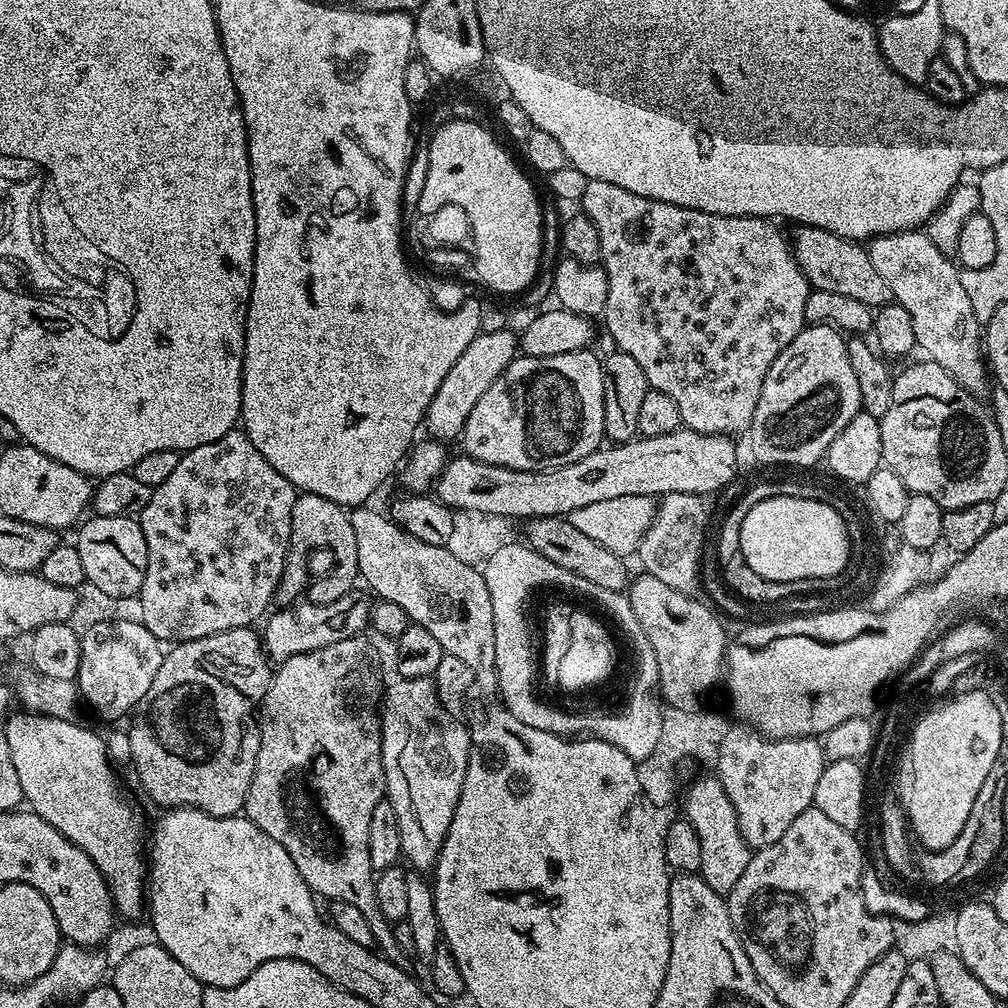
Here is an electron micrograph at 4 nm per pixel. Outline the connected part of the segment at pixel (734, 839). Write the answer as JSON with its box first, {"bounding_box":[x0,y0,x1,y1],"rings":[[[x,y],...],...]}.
{"bounding_box":[686,774,753,897],"rings":[[[708,774],[701,780],[696,780],[689,786],[688,792],[692,797],[688,800],[686,818],[694,830],[698,830],[698,842],[702,845],[702,866],[699,876],[704,879],[706,886],[719,896],[727,897],[728,893],[738,886],[738,878],[746,871],[753,849],[742,838],[742,830],[738,830],[738,818],[734,814],[734,806],[726,798],[722,790],[722,782],[715,775]]]}

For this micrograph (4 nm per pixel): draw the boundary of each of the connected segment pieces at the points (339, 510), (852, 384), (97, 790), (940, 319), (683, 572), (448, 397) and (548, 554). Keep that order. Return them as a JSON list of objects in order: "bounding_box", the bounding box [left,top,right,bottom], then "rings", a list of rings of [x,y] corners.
[{"bounding_box":[275,492,358,606],"rings":[[[309,492],[297,495],[294,510],[291,512],[291,540],[288,543],[287,562],[284,566],[283,576],[276,591],[275,601],[287,606],[299,601],[303,596],[310,573],[308,571],[308,558],[314,549],[328,548],[337,558],[336,568],[330,574],[317,576],[308,588],[307,603],[326,606],[326,602],[334,602],[342,598],[342,594],[350,594],[357,587],[358,566],[357,534],[352,525],[352,517],[346,511],[345,505],[330,502],[330,498],[322,498],[318,494]]]},{"bounding_box":[750,324,859,468],"rings":[[[808,324],[774,358],[774,366],[762,382],[750,429],[752,452],[764,466],[778,460],[812,468],[827,457],[830,442],[859,411],[858,378],[850,366],[848,340],[837,328]]]},{"bounding_box":[3,710,150,920],"rings":[[[19,710],[3,725],[6,742],[10,742],[10,758],[14,758],[14,770],[18,770],[18,782],[22,782],[22,794],[27,807],[36,812],[54,830],[58,830],[74,846],[86,850],[98,866],[102,878],[108,883],[112,895],[112,905],[121,917],[132,920],[146,908],[146,881],[150,876],[150,864],[146,859],[146,824],[136,813],[136,808],[124,797],[122,789],[116,785],[112,773],[113,761],[108,755],[105,737],[83,728],[83,723],[49,716],[37,716]]]},{"bounding_box":[867,230,990,395],"rings":[[[922,230],[876,236],[869,241],[867,249],[874,270],[890,287],[893,301],[909,311],[917,347],[946,369],[967,392],[981,395],[990,378],[983,350],[983,331],[962,287],[961,271],[955,261],[938,250]]]},{"bounding_box":[636,494,706,595],"rings":[[[670,494],[661,497],[655,509],[654,520],[636,551],[643,571],[661,579],[666,586],[679,593],[695,595],[698,570],[706,532],[706,510],[703,499],[692,494]]]},{"bounding_box":[426,328,518,442],"rings":[[[503,328],[494,334],[481,332],[476,336],[474,342],[466,346],[462,358],[458,358],[458,362],[450,366],[450,374],[442,378],[442,386],[438,386],[438,394],[434,394],[430,402],[426,417],[427,435],[441,442],[449,442],[448,440],[454,439],[455,436],[457,439],[463,433],[466,418],[470,418],[470,410],[474,410],[478,398],[482,398],[482,394],[486,394],[490,386],[494,386],[502,370],[506,370],[506,366],[510,366],[510,362],[515,360],[517,355],[518,336],[515,331],[512,333],[512,330]]]},{"bounding_box":[526,516,630,594],"rings":[[[544,516],[541,520],[527,521],[528,537],[526,543],[529,548],[538,550],[542,558],[550,558],[562,570],[570,570],[570,574],[578,574],[578,578],[586,578],[586,582],[594,582],[594,586],[602,586],[605,590],[614,590],[620,594],[627,589],[630,583],[630,571],[626,565],[625,557],[612,553],[606,546],[582,534],[577,526],[571,524],[563,516]]]}]

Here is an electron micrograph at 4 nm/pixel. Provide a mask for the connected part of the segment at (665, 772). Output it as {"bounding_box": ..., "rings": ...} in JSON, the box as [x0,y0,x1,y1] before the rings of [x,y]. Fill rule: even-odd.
{"bounding_box":[636,706,733,808],"rings":[[[671,706],[663,709],[662,732],[658,746],[655,747],[654,754],[639,761],[636,765],[638,770],[638,782],[642,786],[643,793],[646,794],[650,802],[659,808],[669,807],[674,796],[674,786],[669,780],[670,774],[674,770],[676,762],[682,758],[698,758],[715,763],[720,751],[722,742],[726,735],[730,734],[733,725],[731,719],[720,714],[712,714],[702,711],[702,708],[674,708]]]}

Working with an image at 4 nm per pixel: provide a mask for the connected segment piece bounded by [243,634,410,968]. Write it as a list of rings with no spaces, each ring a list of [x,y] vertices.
[[[361,634],[354,638],[346,638],[342,642],[334,642],[334,646],[322,646],[322,650],[310,650],[306,654],[298,654],[294,658],[283,661],[273,671],[272,681],[258,709],[260,749],[258,750],[258,762],[254,766],[254,778],[250,782],[250,790],[246,794],[243,815],[247,816],[250,822],[254,822],[254,826],[258,826],[258,830],[270,834],[270,838],[274,838],[274,842],[278,842],[278,846],[282,846],[282,850],[286,850],[286,854],[290,854],[290,858],[294,858],[294,866],[298,866],[298,874],[302,874],[302,878],[317,897],[325,896],[325,901],[328,902],[341,900],[352,903],[366,917],[366,922],[370,922],[370,930],[376,939],[375,947],[386,959],[394,962],[399,968],[408,968],[409,957],[404,955],[402,946],[398,946],[393,925],[378,907],[378,894],[374,894],[376,878],[368,853],[370,817],[372,817],[374,806],[378,806],[378,802],[385,799],[386,789],[384,786],[384,763],[382,762],[382,730],[380,729],[380,713],[382,711],[380,660],[376,657],[376,652],[366,637],[367,635]]]

